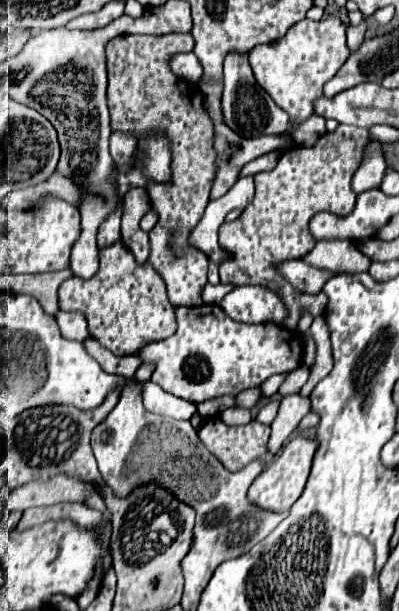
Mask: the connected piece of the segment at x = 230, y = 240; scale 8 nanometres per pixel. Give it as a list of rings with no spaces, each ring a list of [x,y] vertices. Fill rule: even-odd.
[[[338,125],[332,133],[322,135],[312,147],[290,147],[286,153],[282,153],[272,171],[254,175],[256,195],[252,203],[236,221],[226,221],[220,227],[218,243],[230,255],[220,263],[220,281],[234,285],[266,285],[268,289],[274,289],[290,309],[290,319],[284,323],[284,327],[296,327],[302,309],[308,309],[314,317],[322,315],[326,309],[326,295],[296,291],[276,267],[282,261],[302,259],[306,253],[310,253],[310,249],[314,249],[316,239],[312,237],[308,223],[316,213],[330,211],[338,217],[346,217],[354,209],[356,193],[352,191],[350,183],[370,141],[372,135],[368,129]]]

